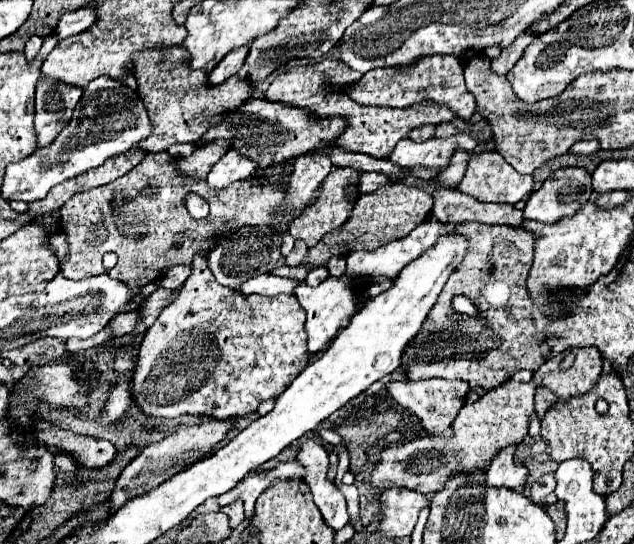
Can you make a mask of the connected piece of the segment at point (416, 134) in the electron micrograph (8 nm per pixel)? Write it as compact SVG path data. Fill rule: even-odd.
M422 125L419 126L419 128L415 128L409 136L411 136L411 139L415 142L423 142L434 137L435 128L433 125Z

